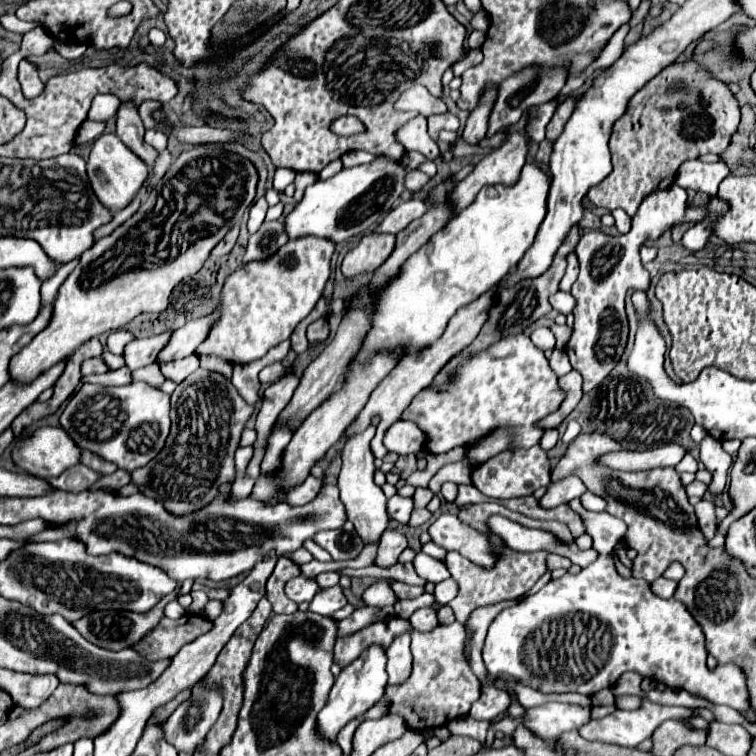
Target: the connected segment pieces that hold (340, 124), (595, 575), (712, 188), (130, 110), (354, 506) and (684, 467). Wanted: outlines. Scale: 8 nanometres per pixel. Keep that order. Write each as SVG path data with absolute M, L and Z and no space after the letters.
M342 117L342 119L334 121L332 129L334 129L334 133L338 133L338 135L350 135L350 133L360 133L362 123L360 123L360 121L354 121L352 117Z
M574 499L570 507L582 515L584 525L586 525L586 529L588 529L588 535L590 535L590 537L594 539L594 543L596 543L598 559L596 559L592 565L588 565L586 569L582 569L580 573L576 573L576 575L568 575L568 573L566 573L564 577L560 577L560 579L556 579L556 581L550 581L550 583L548 583L544 589L540 589L536 595L530 595L530 597L526 597L522 603L518 603L518 605L514 605L514 607L508 607L508 609L504 609L504 611L500 611L500 613L496 615L496 619L494 619L492 625L488 627L486 643L484 643L484 649L482 649L482 659L484 659L484 665L486 665L486 669L490 671L490 675L500 677L500 679L520 681L520 683L524 683L524 685L530 685L530 687L538 689L540 693L582 693L582 695L592 697L592 695L598 693L600 689L612 687L612 685L618 681L618 677L620 677L622 673L626 673L626 671L636 671L636 673L640 673L640 675L644 675L644 677L650 677L650 679L654 679L654 681L662 681L666 687L684 689L684 691L688 691L690 695L698 695L698 697L702 697L702 699L706 699L706 701L710 701L710 703L728 705L728 707L732 707L732 709L736 709L736 711L740 711L740 713L750 711L752 705L750 705L750 693L748 693L748 687L746 687L746 675L744 675L744 671L742 671L738 665L728 665L728 663L725 665L716 665L713 671L708 668L708 653L706 649L704 649L704 633L702 633L700 625L696 623L696 619L694 619L694 617L690 615L690 611L686 609L686 605L682 605L682 603L676 601L676 599L660 599L660 597L656 597L656 595L650 591L648 581L636 579L636 577L622 577L622 575L616 571L614 559L612 559L608 553L612 553L612 545L616 545L616 543L620 541L622 533L626 531L626 529L624 529L626 525L624 525L620 519L610 517L608 513L592 513L592 511L582 509L580 499Z
M686 161L678 169L676 183L684 189L694 189L694 191L708 193L714 197L720 181L730 175L730 169L724 161L716 163L702 163L702 161Z
M122 101L116 113L116 135L120 137L120 141L124 141L126 147L130 147L138 157L142 157L142 161L146 161L148 169L152 169L158 153L144 143L142 133L144 125L138 115L138 107L134 105L134 101Z
M374 417L374 421L368 425L366 431L352 435L346 439L346 445L342 449L342 471L338 477L338 489L340 489L340 499L346 507L346 517L348 521L352 521L358 537L364 541L364 545L376 543L378 537L382 535L382 531L388 527L388 513L386 513L386 497L382 493L382 489L374 483L374 455L370 451L370 439L374 437L378 425L378 417Z
M688 453L688 455L676 465L676 471L678 471L678 473L684 473L684 471L688 471L688 473L696 473L696 471L698 471L698 461Z

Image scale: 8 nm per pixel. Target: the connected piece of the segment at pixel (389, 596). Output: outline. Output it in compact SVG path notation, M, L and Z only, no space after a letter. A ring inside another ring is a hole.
M376 581L374 585L370 585L370 587L362 593L360 599L362 599L364 605L368 605L368 607L382 607L382 605L394 605L396 595L392 593L392 589L390 589L390 585L388 585L386 581Z

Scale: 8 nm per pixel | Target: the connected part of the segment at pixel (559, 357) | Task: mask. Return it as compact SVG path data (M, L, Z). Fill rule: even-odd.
M554 349L554 351L552 351L552 357L550 357L550 367L552 367L552 371L554 371L558 377L566 375L568 371L572 371L572 365L570 365L570 361L568 361L566 351Z

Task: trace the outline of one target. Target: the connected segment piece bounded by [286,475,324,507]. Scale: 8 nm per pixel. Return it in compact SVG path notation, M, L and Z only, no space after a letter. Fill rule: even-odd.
M306 477L302 483L298 483L298 485L294 485L294 487L290 487L288 489L288 495L286 495L286 503L288 505L306 505L306 503L310 503L310 501L314 501L316 499L316 495L320 493L320 489L324 487L324 483L320 481L320 479L316 479L316 477Z

